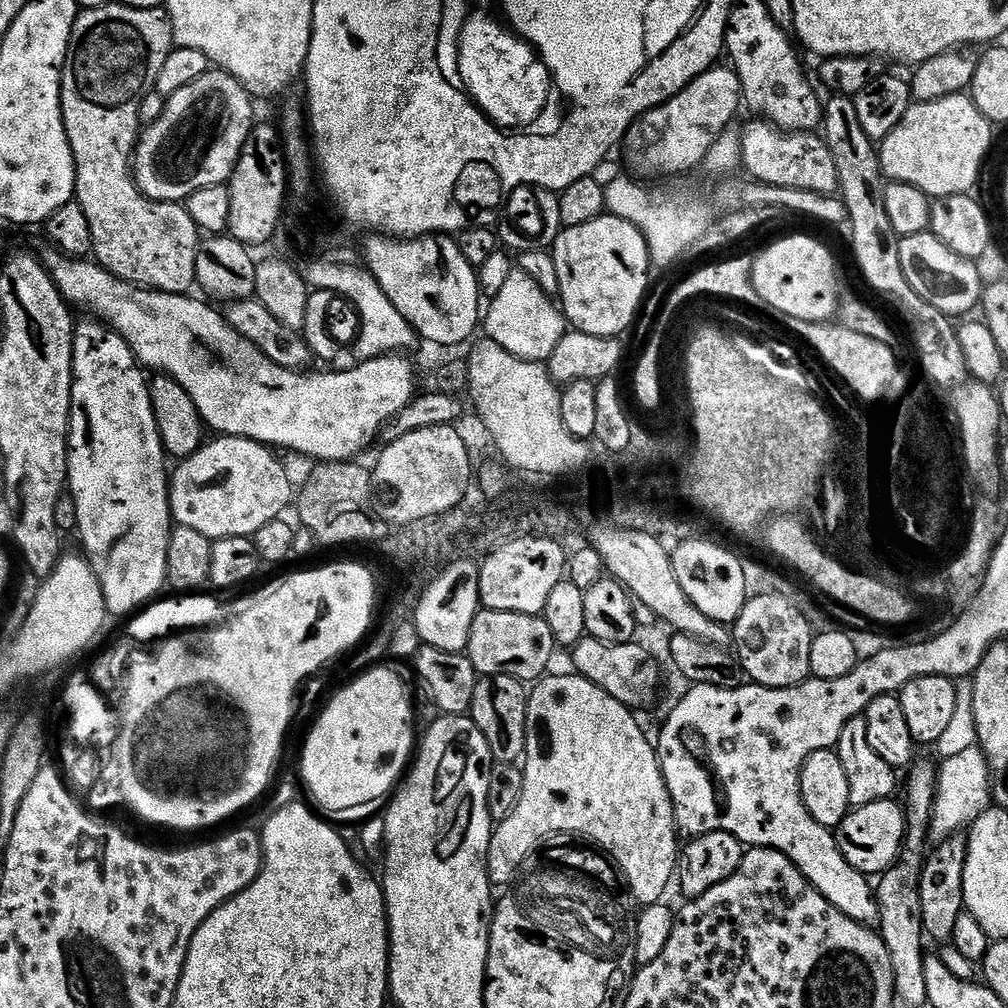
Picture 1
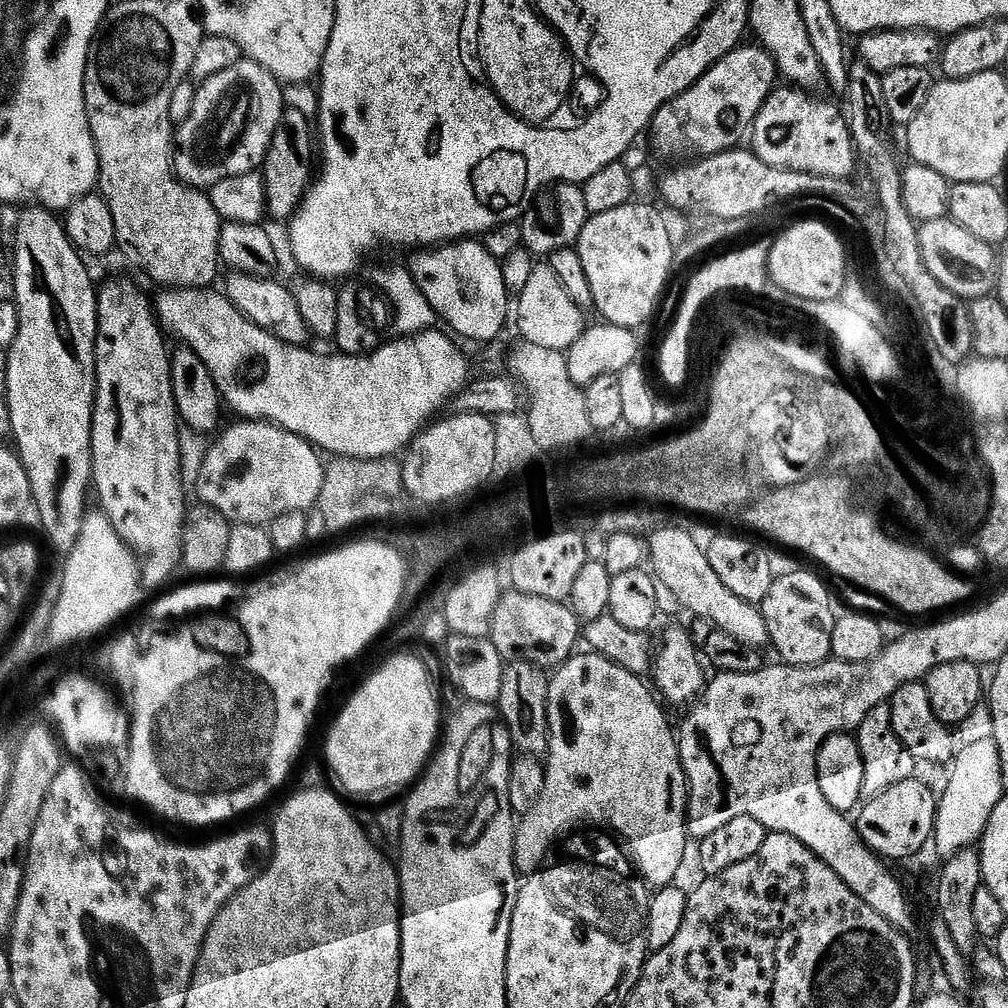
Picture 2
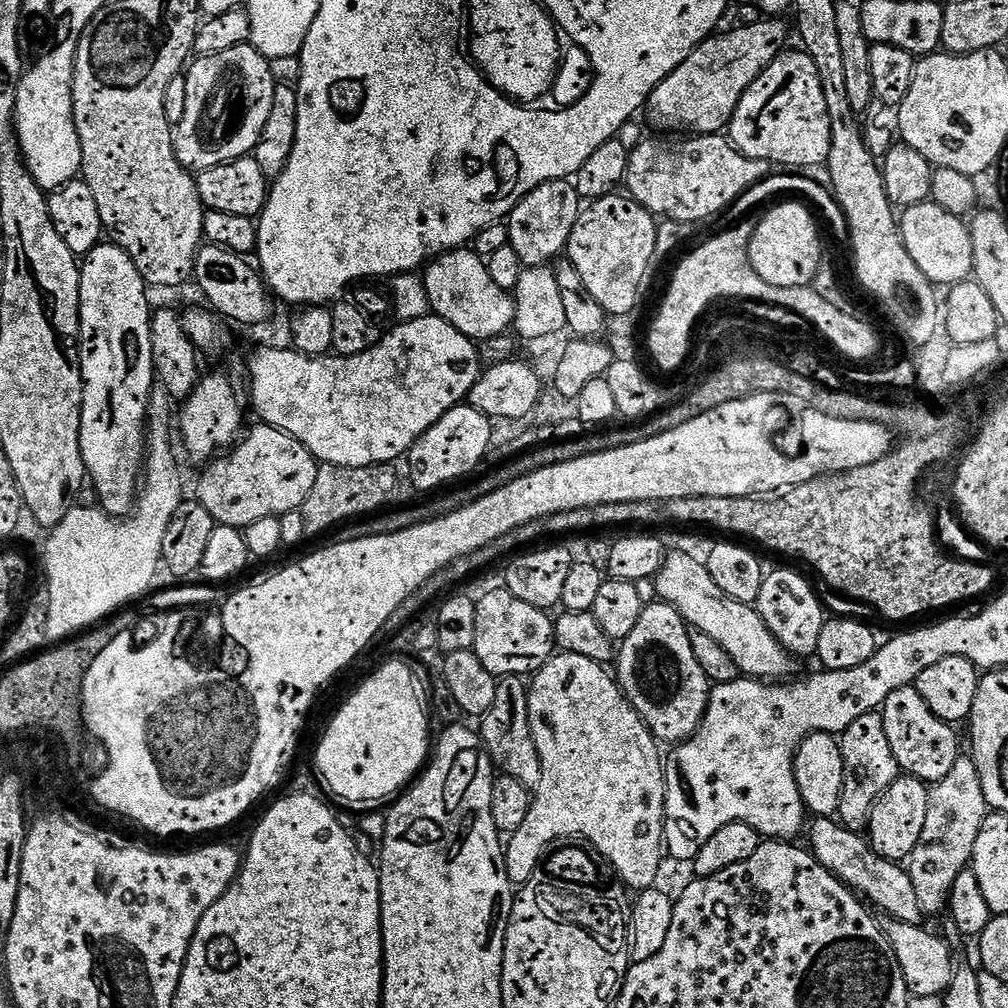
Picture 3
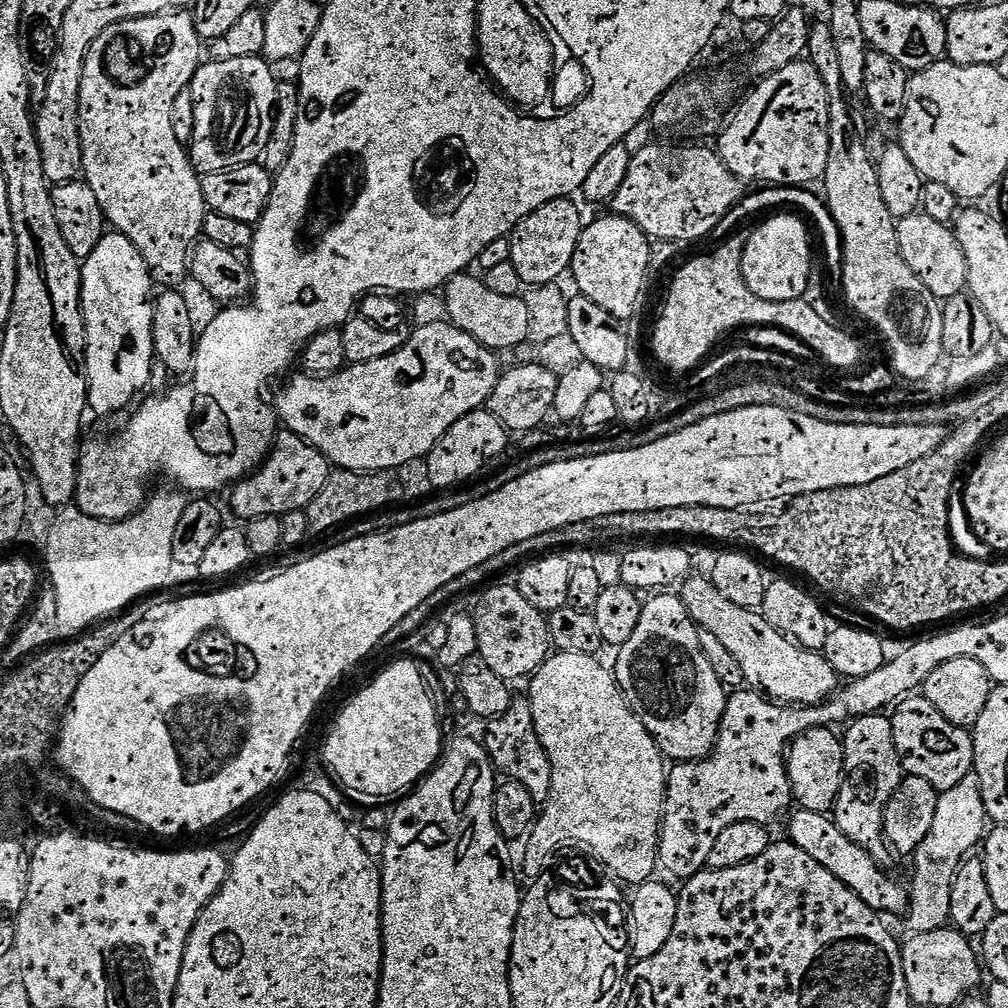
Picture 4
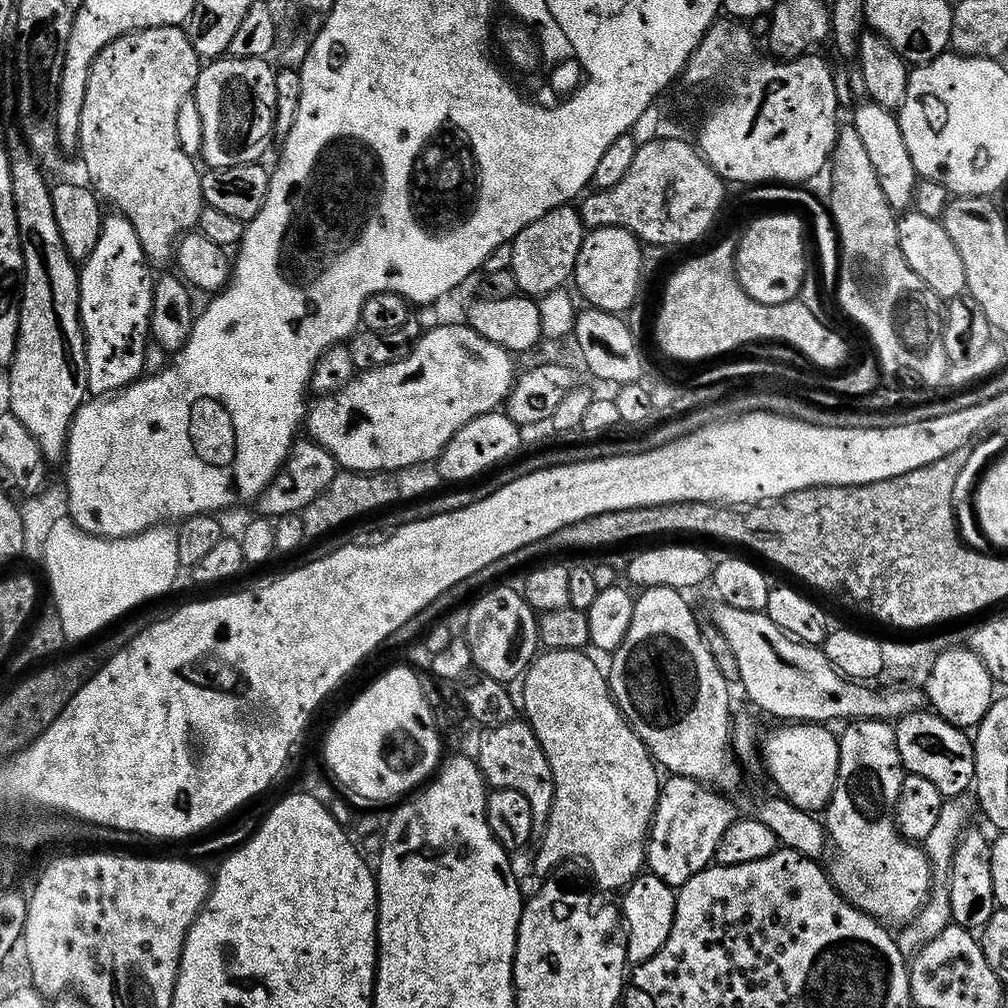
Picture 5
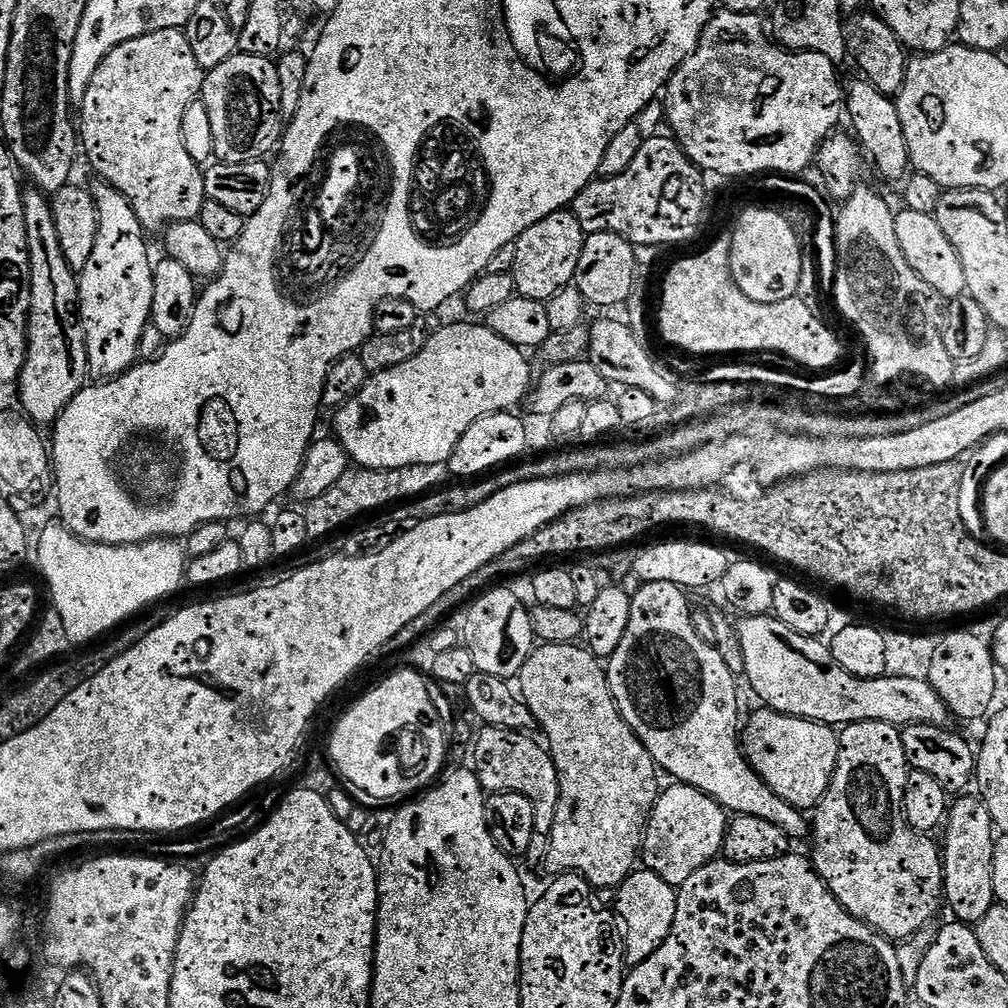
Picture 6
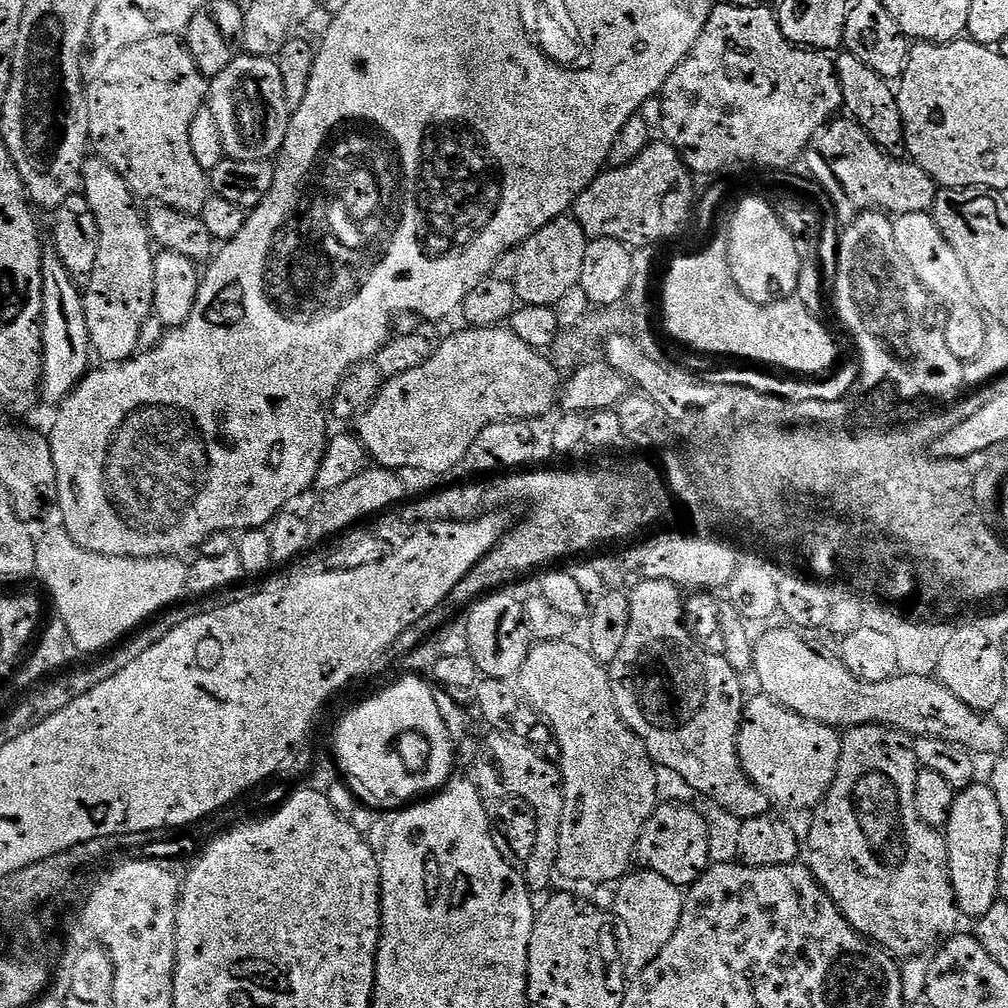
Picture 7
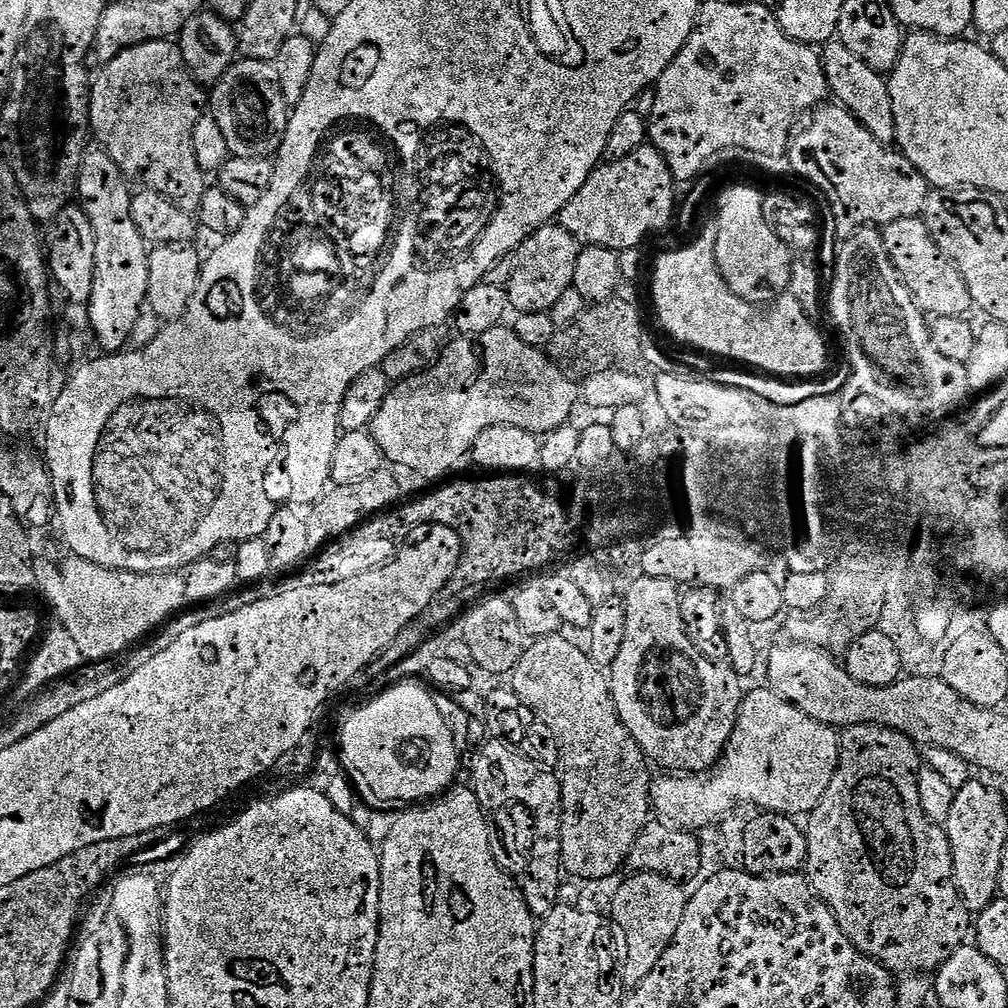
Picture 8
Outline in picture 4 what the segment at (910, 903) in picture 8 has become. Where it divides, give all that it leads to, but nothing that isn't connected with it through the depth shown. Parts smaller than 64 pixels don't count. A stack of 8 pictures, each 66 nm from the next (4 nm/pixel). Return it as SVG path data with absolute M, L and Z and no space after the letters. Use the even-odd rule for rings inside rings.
M873 714L853 719L847 725L848 733L843 733L842 743L844 746L844 780L840 783L840 793L834 805L834 819L842 834L850 838L863 848L871 849L872 844L885 839L884 835L884 811L894 798L902 779L902 769L898 750L894 746L894 730L891 719L884 714Z

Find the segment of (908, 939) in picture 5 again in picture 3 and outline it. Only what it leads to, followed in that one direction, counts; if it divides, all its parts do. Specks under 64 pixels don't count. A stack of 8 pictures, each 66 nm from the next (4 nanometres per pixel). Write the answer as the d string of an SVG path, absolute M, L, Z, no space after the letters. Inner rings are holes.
M961 758L954 770L939 784L931 789L926 814L926 826L922 830L922 838L918 838L918 846L908 855L908 880L912 883L912 896L916 904L928 916L936 916L949 907L949 897L958 874L969 867L974 850L974 842L978 842L978 834L984 825L984 819L990 814L990 802L982 792L978 770L971 758Z

